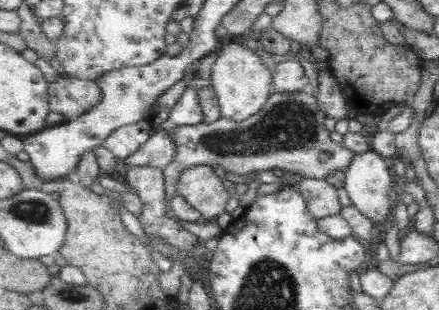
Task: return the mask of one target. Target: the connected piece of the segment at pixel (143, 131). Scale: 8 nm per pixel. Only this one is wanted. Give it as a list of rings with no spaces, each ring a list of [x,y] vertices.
[[[148,121],[127,125],[114,130],[114,133],[110,134],[104,145],[120,160],[123,160],[132,156],[145,142],[148,142],[153,130],[154,126]]]

